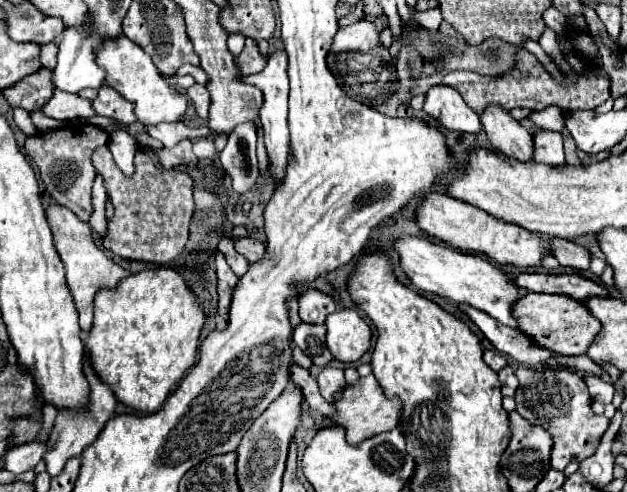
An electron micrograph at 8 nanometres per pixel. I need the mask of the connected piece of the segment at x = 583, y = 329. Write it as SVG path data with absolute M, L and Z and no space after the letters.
M526 294L516 306L514 306L514 318L518 320L518 330L528 334L536 344L550 348L556 354L562 356L578 356L584 354L592 340L602 330L602 324L598 318L590 314L584 302L578 302L568 296L554 296L554 294Z

